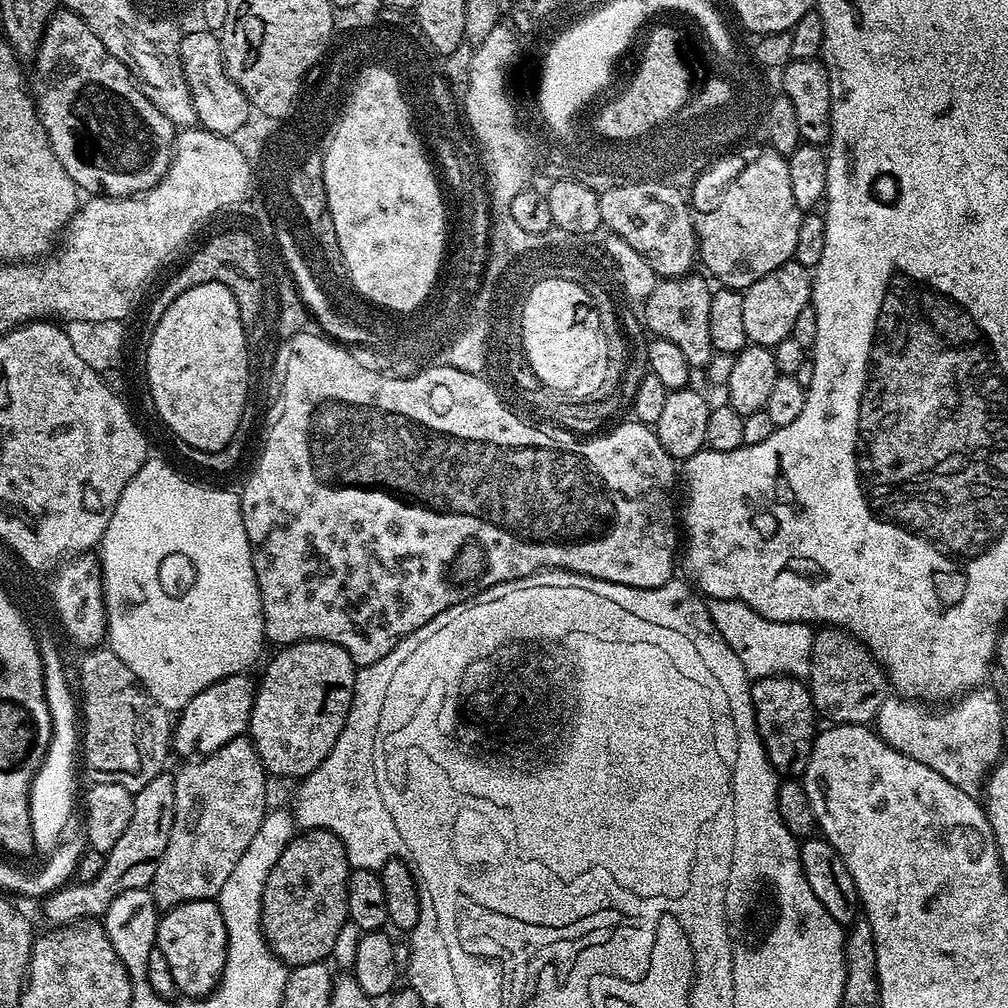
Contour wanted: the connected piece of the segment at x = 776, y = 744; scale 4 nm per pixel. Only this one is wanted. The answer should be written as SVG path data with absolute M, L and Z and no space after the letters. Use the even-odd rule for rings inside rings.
M785 674L752 680L750 687L756 729L772 768L784 778L803 777L810 762L812 741L818 735L818 713L812 704L812 694L807 683L803 679Z

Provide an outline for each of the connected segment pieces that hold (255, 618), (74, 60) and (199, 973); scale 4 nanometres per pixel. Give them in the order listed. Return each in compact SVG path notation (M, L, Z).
M149 458L134 474L134 478L122 490L122 498L118 498L118 506L114 506L114 514L110 518L110 526L106 526L106 534L98 545L100 573L104 579L104 605L108 615L107 647L111 648L140 680L141 686L169 714L179 714L194 698L194 694L202 694L206 686L214 686L222 678L238 676L249 671L248 667L260 656L266 645L264 634L264 611L260 601L258 582L252 565L252 547L248 541L247 526L244 523L244 510L239 495L227 492L224 488L207 488L204 484L195 484L192 480L183 480L164 460Z
M67 10L57 11L48 24L48 29L44 31L34 67L36 67L34 99L40 114L40 120L44 123L44 129L50 138L50 146L54 150L54 154L58 154L58 162L62 162L66 174L70 174L70 178L75 182L77 189L83 190L85 193L88 191L88 194L103 193L106 196L137 196L139 192L145 192L153 188L163 178L172 161L178 129L172 125L170 118L166 118L166 114L162 114L162 110L158 110L158 106L154 106L154 102L150 102L150 98L146 98L143 87L134 79L132 72L125 64L118 62L118 58L114 58L114 54L110 54L110 50L106 50L106 46L102 46L102 42L98 42L98 34L94 34L94 30L90 30L90 26L86 26L86 22L81 16L75 16Z
M195 900L180 904L176 908L169 908L161 915L156 927L156 951L162 953L166 963L170 965L170 974L174 974L177 993L188 998L209 996L220 981L222 970L226 966L226 950L228 939L226 938L226 922L222 922L222 914L216 900Z

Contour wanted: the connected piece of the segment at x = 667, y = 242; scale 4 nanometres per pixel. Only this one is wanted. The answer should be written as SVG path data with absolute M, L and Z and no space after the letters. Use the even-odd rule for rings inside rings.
M652 183L619 186L601 192L600 222L611 235L623 238L630 246L634 246L634 250L638 250L638 254L650 262L650 270L654 270L657 277L687 276L693 271L692 263L697 263L696 227L692 225L692 209L679 187Z

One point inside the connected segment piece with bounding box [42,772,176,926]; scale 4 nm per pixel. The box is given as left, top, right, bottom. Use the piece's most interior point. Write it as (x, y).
(131, 864)

